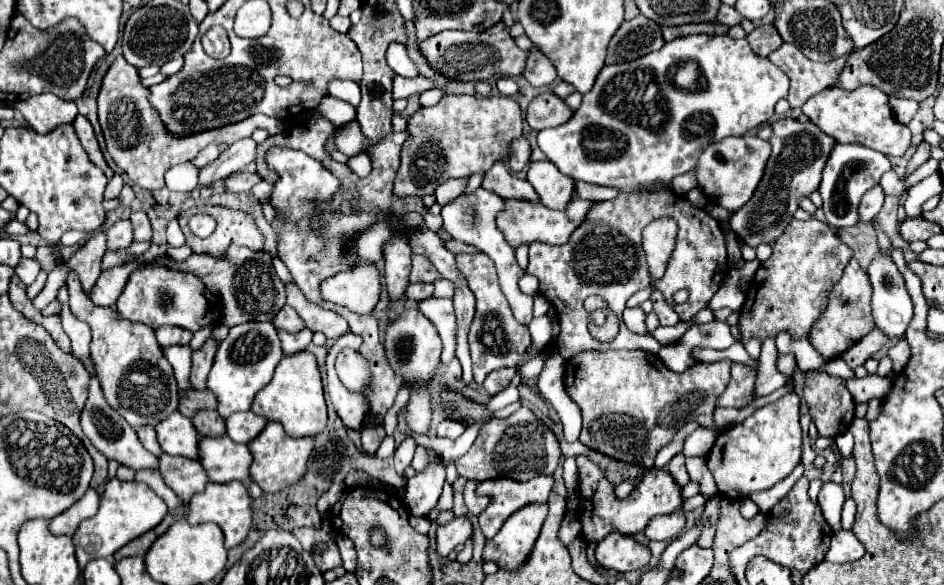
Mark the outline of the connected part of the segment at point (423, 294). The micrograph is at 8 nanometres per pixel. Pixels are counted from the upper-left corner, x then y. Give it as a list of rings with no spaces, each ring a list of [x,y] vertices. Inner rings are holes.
[[[410,284],[410,286],[406,288],[404,296],[420,302],[420,300],[432,296],[432,292],[434,292],[434,286],[432,286],[432,284]]]

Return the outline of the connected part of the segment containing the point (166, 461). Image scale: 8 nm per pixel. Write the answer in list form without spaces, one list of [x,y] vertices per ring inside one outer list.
[[[162,454],[158,460],[160,460],[160,464],[158,464],[160,474],[162,474],[166,486],[172,488],[184,504],[188,504],[188,500],[196,492],[202,492],[204,486],[208,484],[206,470],[202,468],[202,464],[198,460],[170,456],[170,454]]]

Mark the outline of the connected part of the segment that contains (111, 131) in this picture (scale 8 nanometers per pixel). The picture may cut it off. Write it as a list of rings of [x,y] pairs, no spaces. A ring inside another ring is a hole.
[[[118,56],[102,78],[102,86],[98,92],[98,118],[102,124],[104,138],[106,138],[106,148],[108,148],[110,156],[114,158],[114,162],[130,176],[130,180],[134,184],[138,184],[140,188],[150,188],[150,190],[162,188],[166,170],[170,170],[176,164],[194,160],[196,154],[208,144],[222,144],[222,142],[234,144],[240,138],[252,136],[252,132],[256,128],[264,128],[272,136],[286,130],[286,122],[280,124],[278,118],[254,114],[252,118],[246,118],[244,122],[236,122],[236,124],[216,128],[216,130],[206,130],[200,134],[176,138],[164,130],[156,110],[152,110],[152,106],[148,102],[148,88],[144,88],[140,84],[138,70],[132,64],[128,64],[124,60],[124,56]],[[132,138],[136,138],[136,140],[132,142]]]

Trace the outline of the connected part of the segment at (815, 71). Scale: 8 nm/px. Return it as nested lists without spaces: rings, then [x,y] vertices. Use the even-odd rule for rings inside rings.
[[[782,44],[768,60],[790,78],[790,108],[802,108],[812,94],[836,86],[838,76],[846,66],[846,56],[840,56],[834,62],[812,62],[792,44]]]

